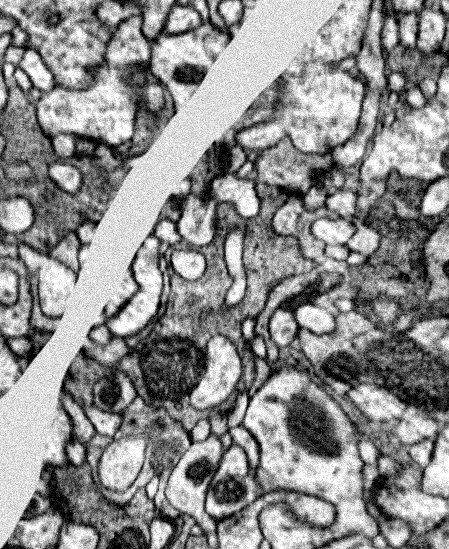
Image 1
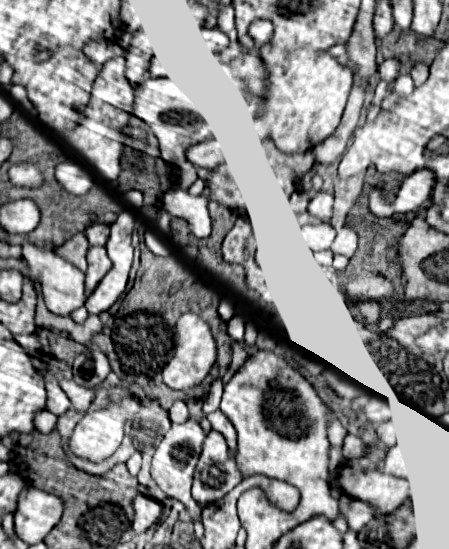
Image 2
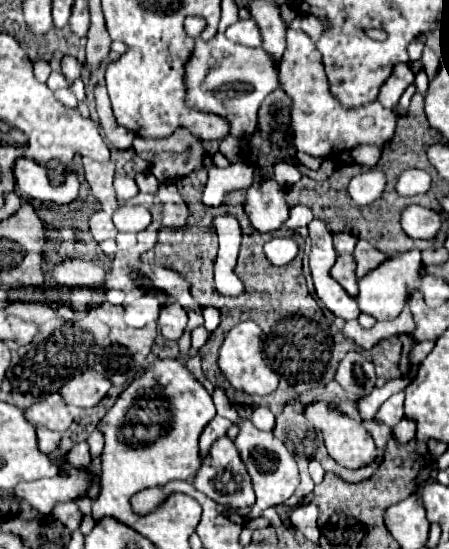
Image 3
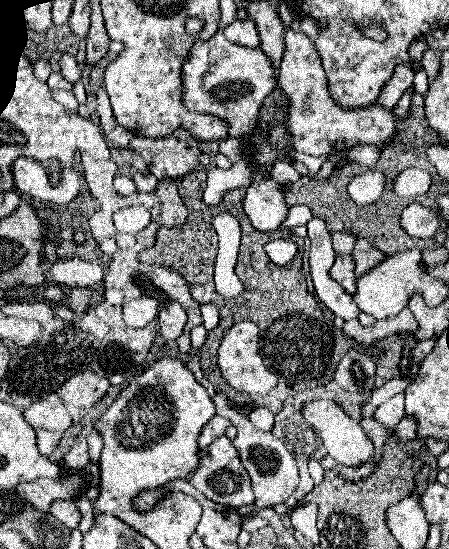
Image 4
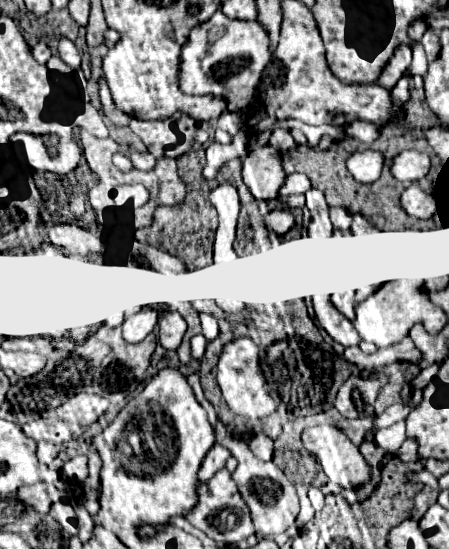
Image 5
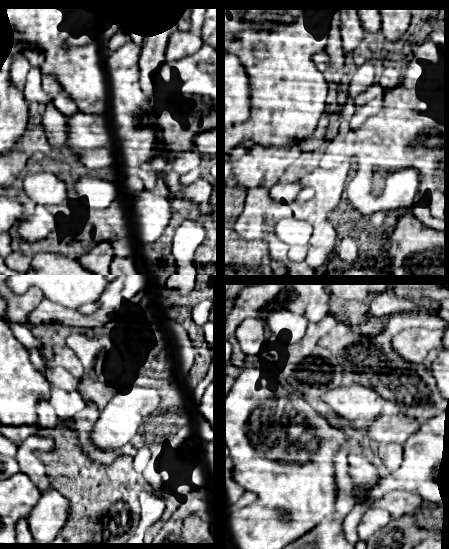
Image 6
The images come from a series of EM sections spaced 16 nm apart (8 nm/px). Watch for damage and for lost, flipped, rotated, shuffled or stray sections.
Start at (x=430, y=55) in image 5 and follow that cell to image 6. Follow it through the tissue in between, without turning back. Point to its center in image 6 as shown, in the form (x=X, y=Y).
(x=19, y=74)

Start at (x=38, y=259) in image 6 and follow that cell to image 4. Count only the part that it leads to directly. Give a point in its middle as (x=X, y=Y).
(x=384, y=292)

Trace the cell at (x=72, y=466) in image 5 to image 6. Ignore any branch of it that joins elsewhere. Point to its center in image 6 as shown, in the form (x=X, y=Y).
(x=364, y=475)

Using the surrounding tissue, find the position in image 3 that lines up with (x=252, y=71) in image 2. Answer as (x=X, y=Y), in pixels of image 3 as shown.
(x=202, y=63)

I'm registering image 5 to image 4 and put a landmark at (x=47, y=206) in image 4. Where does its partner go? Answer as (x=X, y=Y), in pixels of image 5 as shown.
(x=46, y=176)

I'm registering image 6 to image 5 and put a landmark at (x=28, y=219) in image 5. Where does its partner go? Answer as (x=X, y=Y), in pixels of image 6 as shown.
(x=400, y=266)

